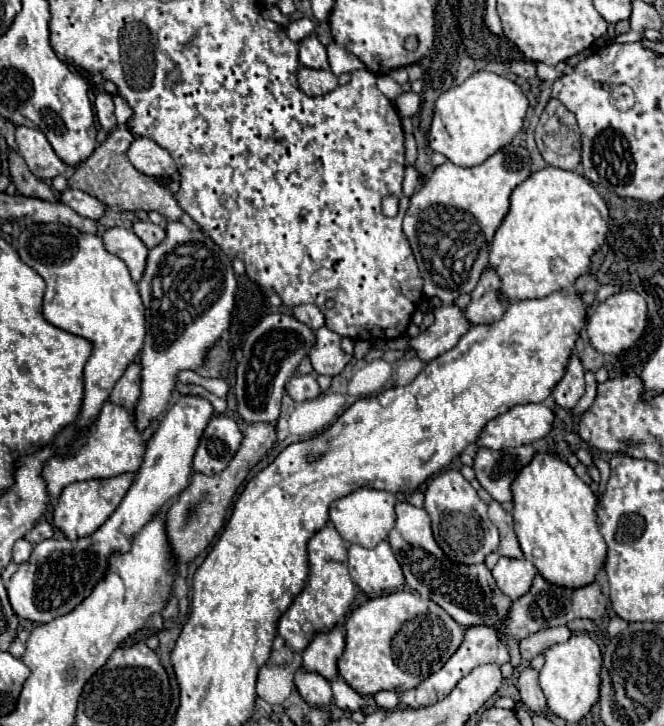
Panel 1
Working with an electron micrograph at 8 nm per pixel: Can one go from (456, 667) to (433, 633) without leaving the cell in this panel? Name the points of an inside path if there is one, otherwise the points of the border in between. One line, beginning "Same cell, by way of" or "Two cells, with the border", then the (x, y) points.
Two cells, with the border (429, 676), (438, 672), (447, 663), (447, 660), (450, 660), (451, 656), (455, 655), (459, 646), (463, 643), (464, 630)

